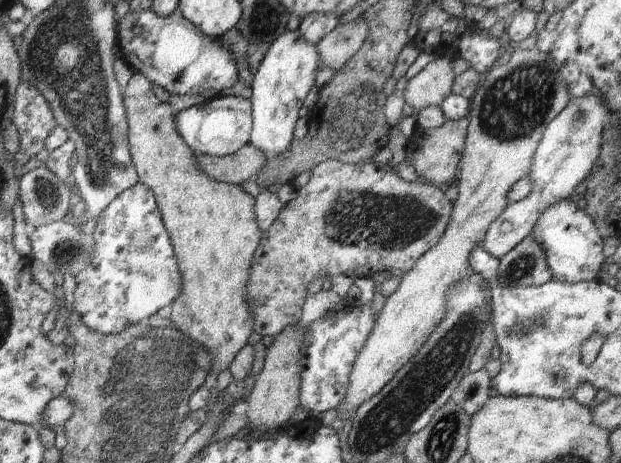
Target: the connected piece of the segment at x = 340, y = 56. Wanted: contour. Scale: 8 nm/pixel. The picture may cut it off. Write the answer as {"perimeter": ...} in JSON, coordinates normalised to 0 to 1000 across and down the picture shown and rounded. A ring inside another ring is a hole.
{"perimeter":[[[586,39],[544,52],[509,95],[517,132],[523,143],[546,151],[580,114],[593,73],[594,54]]]}

